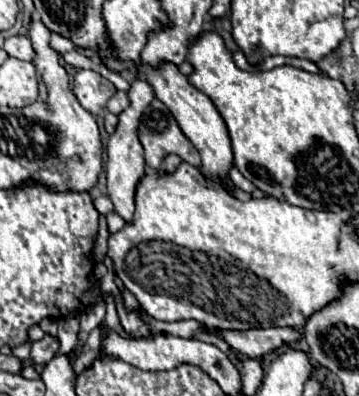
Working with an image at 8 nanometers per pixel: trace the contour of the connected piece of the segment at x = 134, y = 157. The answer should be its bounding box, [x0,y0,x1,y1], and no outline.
[105,79,155,221]

